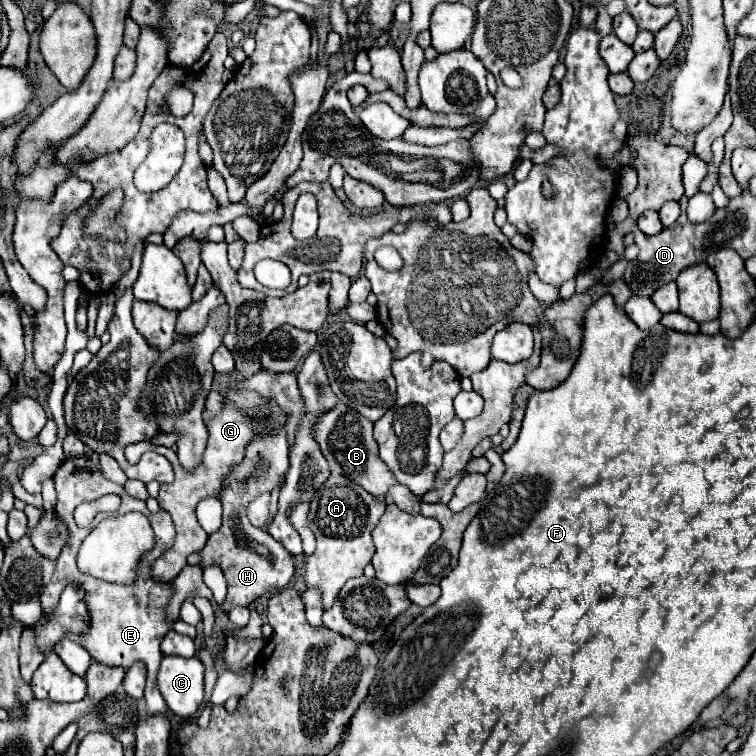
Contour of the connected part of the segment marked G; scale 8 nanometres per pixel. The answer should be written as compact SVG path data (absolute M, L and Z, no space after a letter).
M265 397L265 411L267 415L263 417L249 417L245 415L243 409L239 409L235 403L227 403L215 417L211 417L207 421L207 433L209 433L209 441L207 441L207 449L203 453L203 461L199 463L199 467L195 471L187 471L183 469L183 465L177 461L177 453L173 453L171 449L167 447L157 447L157 445L151 445L147 441L141 441L141 443L135 443L135 445L129 445L129 449L125 449L125 457L131 464L137 464L141 458L141 453L145 451L157 451L161 455L165 455L173 469L175 469L175 481L171 485L161 485L161 491L159 491L159 505L171 515L173 523L175 523L175 529L177 529L177 537L175 537L175 543L171 549L163 551L161 557L151 565L151 573L153 573L153 579L157 583L171 583L179 571L187 565L187 557L199 549L205 547L207 543L207 533L203 531L203 527L197 523L197 517L195 517L195 507L199 501L207 499L207 497L219 497L221 491L223 491L223 481L227 475L231 475L239 463L243 461L245 457L245 447L261 437L265 431L277 431L281 427L287 425L287 419L289 415L285 413L283 407L277 405L277 401L273 397Z

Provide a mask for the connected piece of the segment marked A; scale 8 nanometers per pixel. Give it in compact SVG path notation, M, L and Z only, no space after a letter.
M331 475L329 481L317 491L313 507L307 515L309 527L317 539L315 553L307 559L307 587L315 587L321 591L323 609L331 609L339 597L341 587L353 579L363 575L363 567L371 563L373 557L373 541L371 531L381 519L387 503L385 499L377 499L375 495L367 493L363 487L345 479L345 475Z

